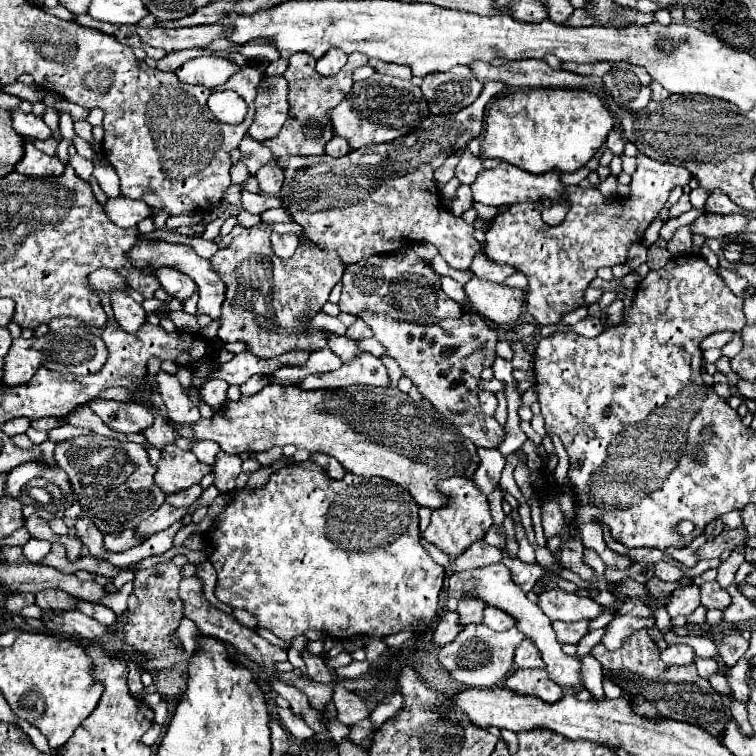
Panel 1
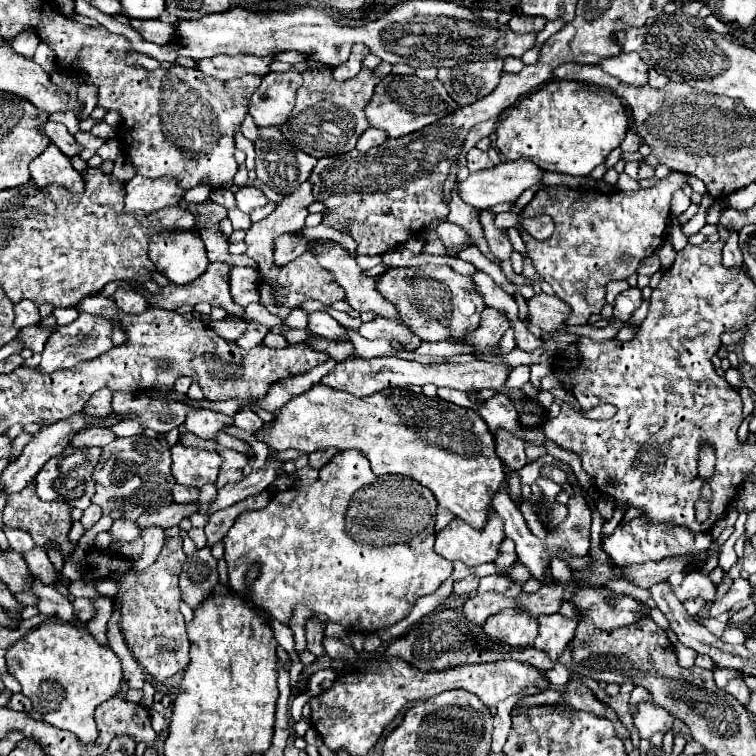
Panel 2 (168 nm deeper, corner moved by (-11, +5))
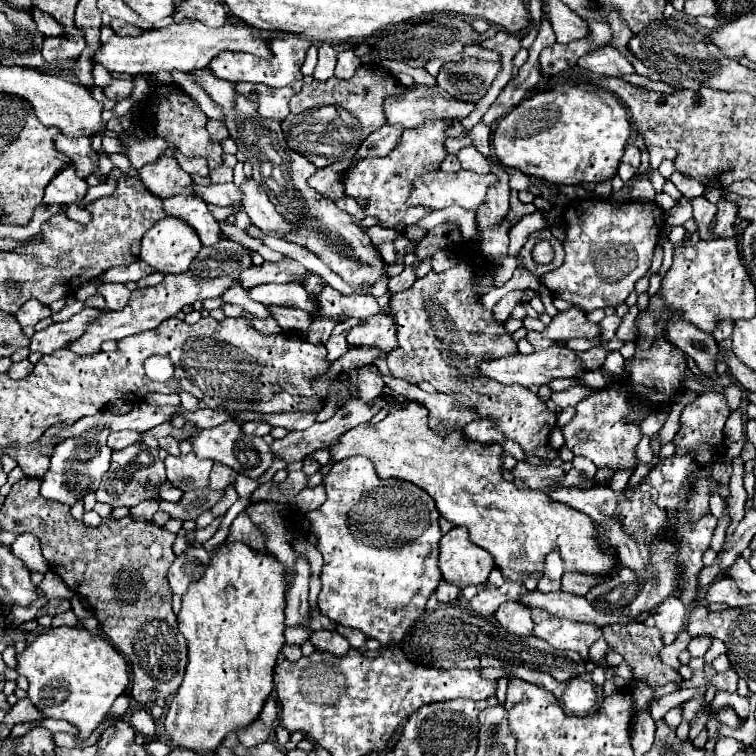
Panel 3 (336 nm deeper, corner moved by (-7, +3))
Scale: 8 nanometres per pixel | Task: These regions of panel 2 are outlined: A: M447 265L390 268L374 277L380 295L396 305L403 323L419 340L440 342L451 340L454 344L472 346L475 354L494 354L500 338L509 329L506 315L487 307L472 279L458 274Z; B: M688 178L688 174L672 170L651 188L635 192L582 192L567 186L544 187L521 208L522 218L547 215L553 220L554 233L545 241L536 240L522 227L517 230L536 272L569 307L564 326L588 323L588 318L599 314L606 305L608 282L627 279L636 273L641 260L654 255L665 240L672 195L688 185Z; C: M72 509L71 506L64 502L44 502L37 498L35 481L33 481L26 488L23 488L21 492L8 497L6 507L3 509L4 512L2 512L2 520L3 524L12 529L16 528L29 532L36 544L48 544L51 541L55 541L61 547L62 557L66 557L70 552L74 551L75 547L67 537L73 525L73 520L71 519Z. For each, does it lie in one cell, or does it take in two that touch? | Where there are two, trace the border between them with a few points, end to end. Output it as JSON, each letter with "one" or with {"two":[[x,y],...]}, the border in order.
{"A":{"two":[[486,306],[480,313],[479,323],[475,328],[461,338],[450,339]]},"B":"one","C":"one"}

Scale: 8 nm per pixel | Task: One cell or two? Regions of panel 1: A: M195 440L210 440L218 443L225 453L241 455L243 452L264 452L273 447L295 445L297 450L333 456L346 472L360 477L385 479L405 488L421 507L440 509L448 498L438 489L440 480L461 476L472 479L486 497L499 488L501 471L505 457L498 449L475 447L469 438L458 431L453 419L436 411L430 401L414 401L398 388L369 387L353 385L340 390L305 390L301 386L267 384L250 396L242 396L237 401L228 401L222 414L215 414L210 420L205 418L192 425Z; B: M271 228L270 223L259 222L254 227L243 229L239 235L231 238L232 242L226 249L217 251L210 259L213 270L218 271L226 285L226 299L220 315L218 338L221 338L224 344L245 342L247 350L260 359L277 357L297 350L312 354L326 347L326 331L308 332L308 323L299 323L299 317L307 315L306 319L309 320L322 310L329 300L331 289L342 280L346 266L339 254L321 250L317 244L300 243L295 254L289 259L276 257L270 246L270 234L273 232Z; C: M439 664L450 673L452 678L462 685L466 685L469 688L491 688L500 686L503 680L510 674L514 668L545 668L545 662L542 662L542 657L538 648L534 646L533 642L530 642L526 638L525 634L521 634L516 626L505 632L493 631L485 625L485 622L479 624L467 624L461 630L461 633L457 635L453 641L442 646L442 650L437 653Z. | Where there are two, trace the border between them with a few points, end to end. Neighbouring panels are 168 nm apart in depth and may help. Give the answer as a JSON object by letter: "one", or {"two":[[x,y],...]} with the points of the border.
{"A":{"two":[[478,448],[476,453],[479,461],[472,478]]},"B":"one","C":{"two":[[525,638],[514,650],[513,664],[515,666]]}}

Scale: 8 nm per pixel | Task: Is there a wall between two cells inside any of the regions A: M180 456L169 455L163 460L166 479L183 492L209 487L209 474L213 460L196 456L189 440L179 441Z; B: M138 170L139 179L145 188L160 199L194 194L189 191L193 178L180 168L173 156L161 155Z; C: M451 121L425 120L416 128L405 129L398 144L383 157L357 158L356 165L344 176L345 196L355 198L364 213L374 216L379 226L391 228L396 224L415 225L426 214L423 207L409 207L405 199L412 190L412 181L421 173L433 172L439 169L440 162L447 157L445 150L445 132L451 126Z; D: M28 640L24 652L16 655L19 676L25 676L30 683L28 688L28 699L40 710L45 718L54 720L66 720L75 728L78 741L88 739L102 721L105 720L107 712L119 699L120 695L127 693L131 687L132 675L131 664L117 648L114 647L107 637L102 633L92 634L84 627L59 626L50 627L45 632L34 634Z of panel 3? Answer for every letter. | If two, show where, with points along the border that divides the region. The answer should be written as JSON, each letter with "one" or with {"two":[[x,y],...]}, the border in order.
{"A":"one","B":"one","C":"one","D":"one"}

